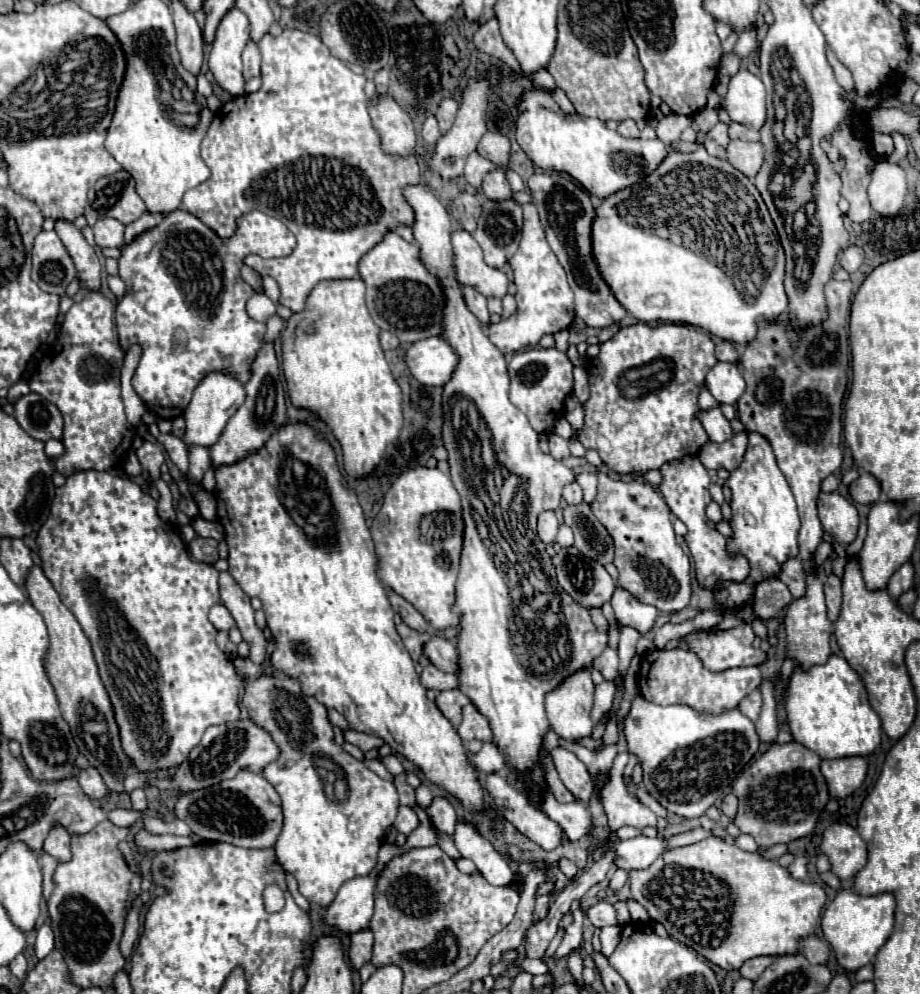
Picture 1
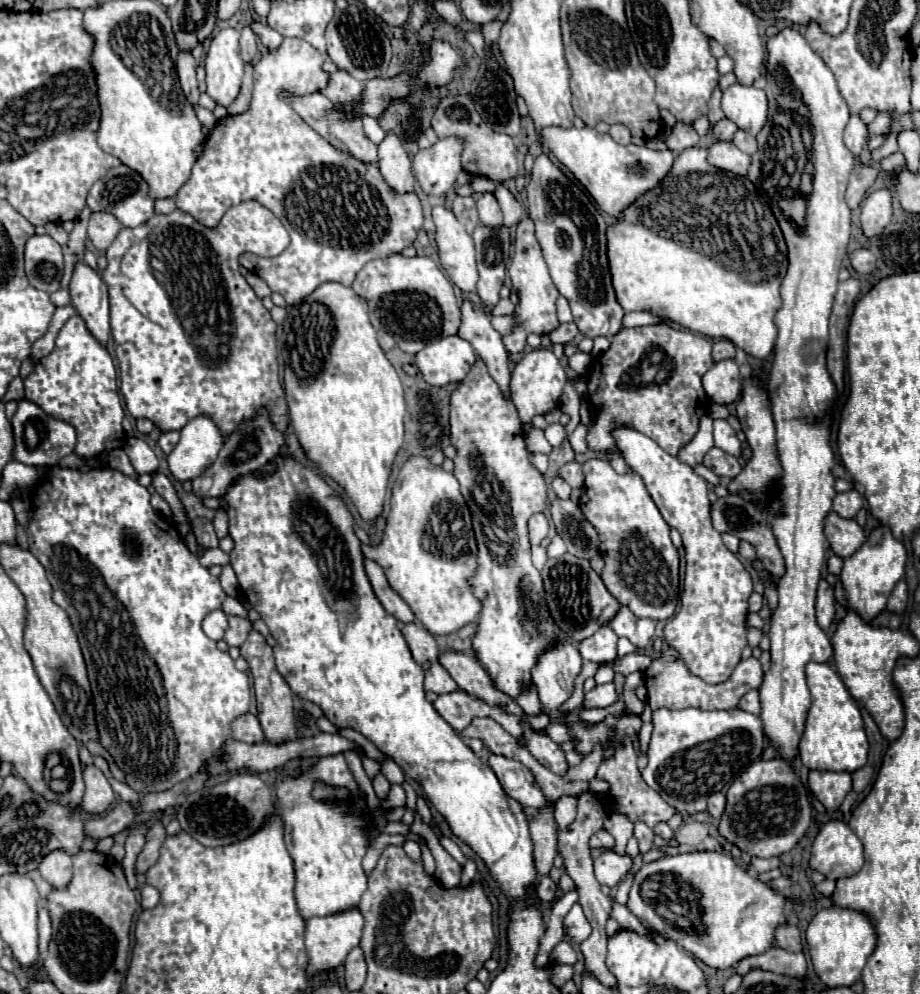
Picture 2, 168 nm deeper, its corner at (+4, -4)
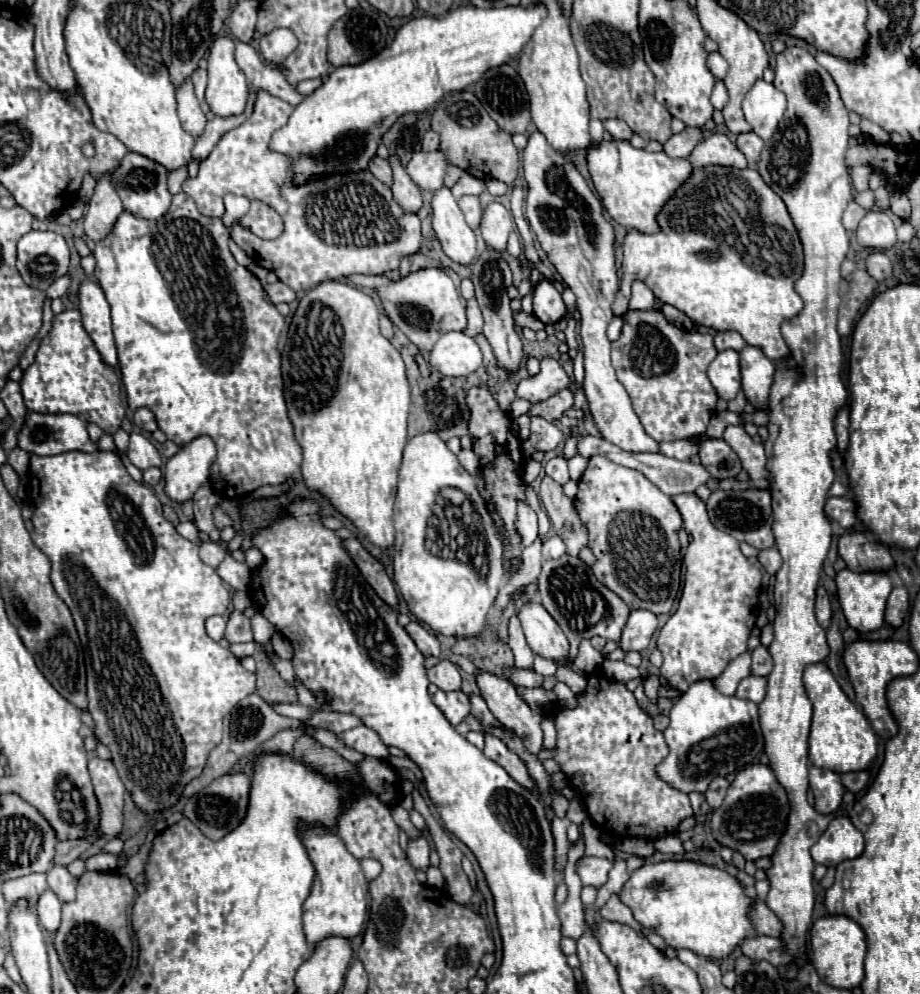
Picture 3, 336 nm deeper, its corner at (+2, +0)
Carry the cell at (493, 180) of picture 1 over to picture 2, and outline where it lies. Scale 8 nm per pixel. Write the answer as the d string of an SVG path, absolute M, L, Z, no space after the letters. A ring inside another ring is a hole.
M484 192L478 198L478 214L480 214L480 222L486 226L500 226L502 224L502 212L500 212L498 200L492 192Z

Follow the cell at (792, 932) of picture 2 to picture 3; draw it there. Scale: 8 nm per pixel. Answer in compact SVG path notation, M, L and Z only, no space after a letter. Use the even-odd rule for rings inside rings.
M754 900L752 910L750 910L750 922L756 934L780 936L782 932L782 922L778 920L778 916L774 916L774 912L762 900Z

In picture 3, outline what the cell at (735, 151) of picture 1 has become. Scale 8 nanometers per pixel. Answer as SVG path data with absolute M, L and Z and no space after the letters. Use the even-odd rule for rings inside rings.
M712 134L706 140L698 142L698 146L688 156L688 160L696 168L706 168L706 166L746 168L748 166L744 154L724 134Z

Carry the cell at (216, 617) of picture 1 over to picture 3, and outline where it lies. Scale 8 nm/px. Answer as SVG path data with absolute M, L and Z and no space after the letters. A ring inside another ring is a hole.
M210 616L206 620L206 634L212 638L212 640L220 640L224 636L224 628L226 628L226 620L224 616Z

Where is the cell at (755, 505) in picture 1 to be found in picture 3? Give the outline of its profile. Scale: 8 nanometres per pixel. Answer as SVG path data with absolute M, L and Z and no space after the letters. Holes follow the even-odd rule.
M746 344L740 352L740 368L742 368L742 390L746 398L758 410L766 408L776 364L758 346Z

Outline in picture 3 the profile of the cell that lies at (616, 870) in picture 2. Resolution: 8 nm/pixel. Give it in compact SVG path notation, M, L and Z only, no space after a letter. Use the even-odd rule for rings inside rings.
M582 856L576 862L576 874L580 876L584 886L594 886L600 888L608 880L608 872L614 862L598 856Z

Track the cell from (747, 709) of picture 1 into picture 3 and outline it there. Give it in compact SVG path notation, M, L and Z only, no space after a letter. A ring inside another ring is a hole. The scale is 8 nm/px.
M748 676L748 678L744 678L738 684L736 696L760 704L764 700L764 696L766 696L766 678L762 678L762 676Z

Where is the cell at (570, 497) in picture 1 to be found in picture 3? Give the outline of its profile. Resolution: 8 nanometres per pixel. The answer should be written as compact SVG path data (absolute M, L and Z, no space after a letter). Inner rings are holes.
M562 456L550 458L550 460L546 462L546 466L544 466L544 472L546 472L550 478L554 478L556 482L560 482L560 484L566 484L566 482L570 480L568 464L566 464L566 460L564 460Z

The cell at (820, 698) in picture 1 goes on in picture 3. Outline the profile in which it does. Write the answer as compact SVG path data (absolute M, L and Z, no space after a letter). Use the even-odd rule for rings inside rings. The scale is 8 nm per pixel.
M824 662L810 664L804 670L804 688L814 706L812 732L810 732L810 762L818 768L830 768L836 774L866 770L878 752L878 742L874 728L868 724L866 716L856 708L854 702L842 692L834 680L830 668Z

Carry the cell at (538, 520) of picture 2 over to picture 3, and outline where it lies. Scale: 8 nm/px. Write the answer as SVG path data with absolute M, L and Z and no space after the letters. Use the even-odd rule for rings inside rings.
M518 502L518 510L516 510L516 532L520 534L520 540L522 540L522 548L530 546L536 536L538 536L538 516L536 512L526 504L526 502Z

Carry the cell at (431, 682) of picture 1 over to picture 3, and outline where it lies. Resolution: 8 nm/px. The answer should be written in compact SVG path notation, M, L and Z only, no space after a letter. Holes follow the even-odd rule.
M442 660L434 668L430 668L428 670L428 680L432 684L436 684L444 692L460 690L460 684L462 684L460 672L458 672L458 668L450 660Z

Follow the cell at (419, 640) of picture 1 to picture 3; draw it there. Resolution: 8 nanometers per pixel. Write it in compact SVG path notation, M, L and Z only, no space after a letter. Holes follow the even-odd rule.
M410 622L406 626L406 632L410 634L410 638L414 640L414 644L418 646L418 650L424 656L440 656L440 642L436 640L436 636L432 632L428 632L420 622Z

